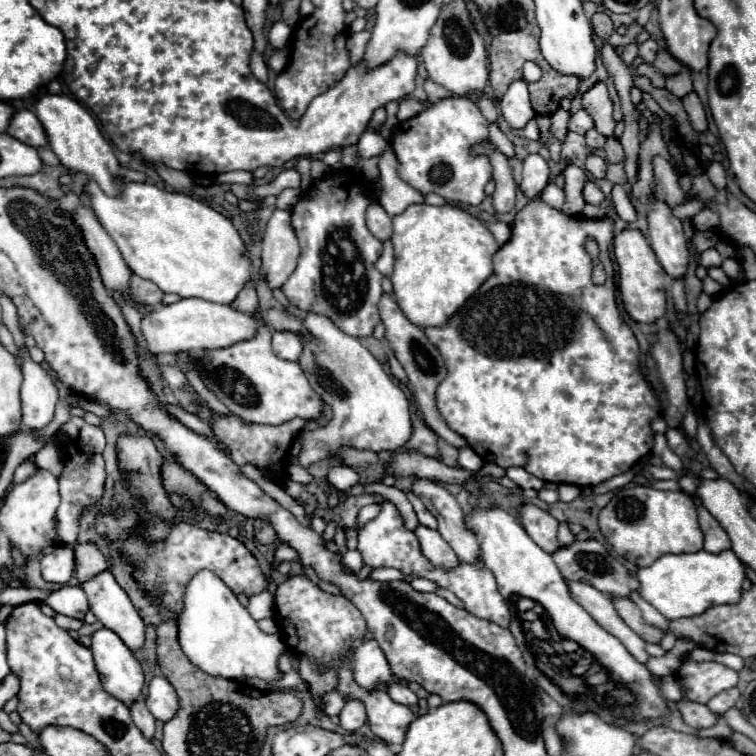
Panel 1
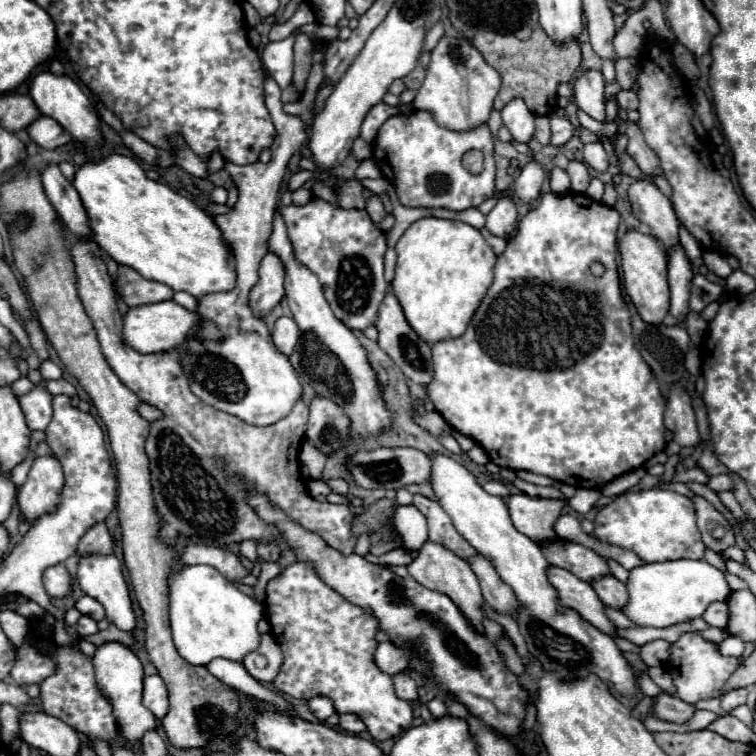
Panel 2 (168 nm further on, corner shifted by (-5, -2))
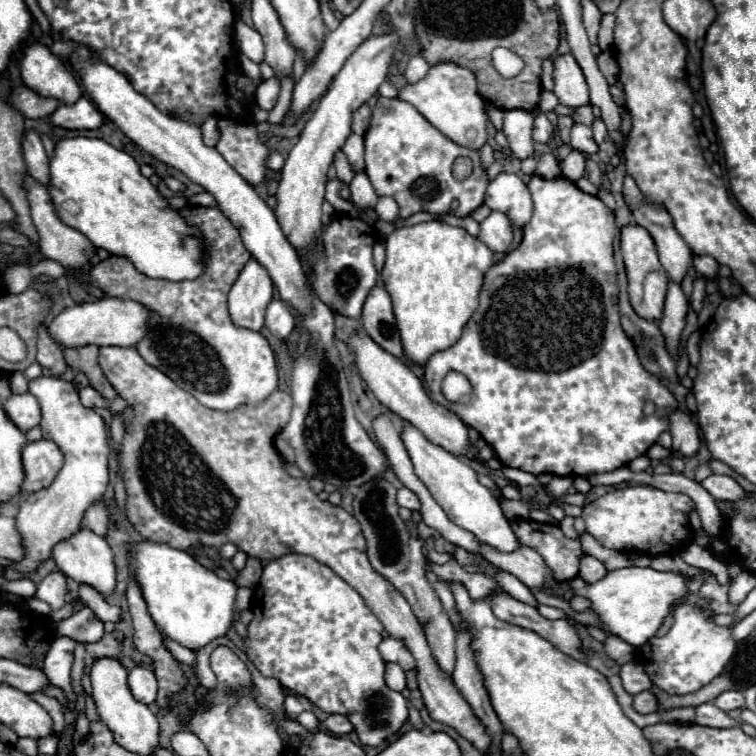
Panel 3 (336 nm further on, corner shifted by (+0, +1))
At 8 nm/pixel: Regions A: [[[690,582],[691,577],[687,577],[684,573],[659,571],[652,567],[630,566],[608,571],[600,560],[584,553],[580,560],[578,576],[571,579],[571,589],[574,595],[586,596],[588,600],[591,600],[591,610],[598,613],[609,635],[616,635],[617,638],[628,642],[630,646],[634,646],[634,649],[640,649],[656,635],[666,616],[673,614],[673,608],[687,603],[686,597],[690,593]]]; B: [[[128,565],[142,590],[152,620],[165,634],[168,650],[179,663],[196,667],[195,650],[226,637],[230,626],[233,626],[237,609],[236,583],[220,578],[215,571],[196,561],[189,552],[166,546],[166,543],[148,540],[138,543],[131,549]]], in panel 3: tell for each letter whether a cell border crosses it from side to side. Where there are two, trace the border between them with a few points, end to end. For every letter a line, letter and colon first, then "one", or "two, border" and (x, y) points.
A: two, border (608, 571), (603, 577), (594, 582), (587, 582), (578, 576)
B: two, border (165, 637), (170, 637), (194, 651)

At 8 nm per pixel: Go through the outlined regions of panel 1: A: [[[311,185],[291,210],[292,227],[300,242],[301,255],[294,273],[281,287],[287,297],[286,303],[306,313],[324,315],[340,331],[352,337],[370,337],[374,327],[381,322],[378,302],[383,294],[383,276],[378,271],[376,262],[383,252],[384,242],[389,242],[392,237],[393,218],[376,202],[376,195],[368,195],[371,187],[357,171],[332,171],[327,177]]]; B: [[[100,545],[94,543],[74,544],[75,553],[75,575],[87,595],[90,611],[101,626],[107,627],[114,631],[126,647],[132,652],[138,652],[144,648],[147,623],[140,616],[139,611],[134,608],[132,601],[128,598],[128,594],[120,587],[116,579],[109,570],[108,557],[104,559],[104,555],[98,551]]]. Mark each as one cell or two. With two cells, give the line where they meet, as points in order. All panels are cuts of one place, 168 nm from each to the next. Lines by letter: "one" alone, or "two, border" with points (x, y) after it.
A: two, border (375, 202), (365, 211), (364, 216), (367, 229), (382, 244)
B: two, border (108, 569), (106, 568), (80, 583)

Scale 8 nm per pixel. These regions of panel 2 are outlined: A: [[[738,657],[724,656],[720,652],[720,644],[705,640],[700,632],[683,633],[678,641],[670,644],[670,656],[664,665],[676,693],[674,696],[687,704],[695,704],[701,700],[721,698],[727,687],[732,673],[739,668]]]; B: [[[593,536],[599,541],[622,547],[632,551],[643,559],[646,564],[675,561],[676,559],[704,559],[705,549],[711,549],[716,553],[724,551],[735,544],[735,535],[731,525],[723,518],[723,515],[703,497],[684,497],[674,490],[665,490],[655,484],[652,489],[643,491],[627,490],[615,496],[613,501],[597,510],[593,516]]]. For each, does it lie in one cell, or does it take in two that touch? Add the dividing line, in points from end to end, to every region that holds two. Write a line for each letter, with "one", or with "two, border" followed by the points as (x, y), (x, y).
A: one
B: two, border (692, 499), (695, 509), (695, 524), (705, 548)

